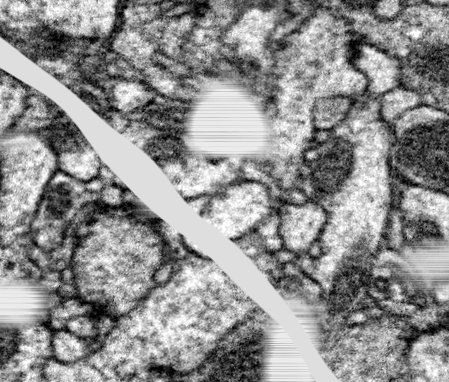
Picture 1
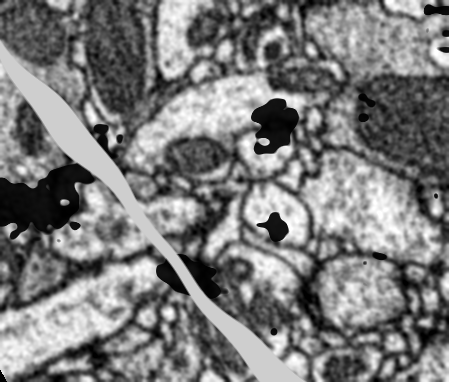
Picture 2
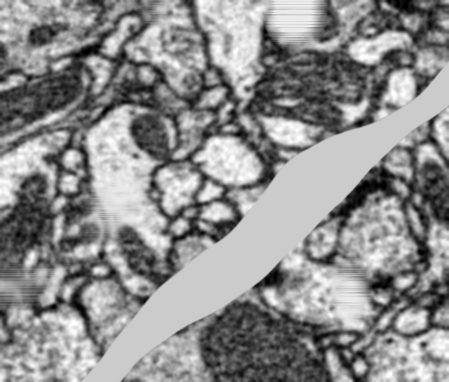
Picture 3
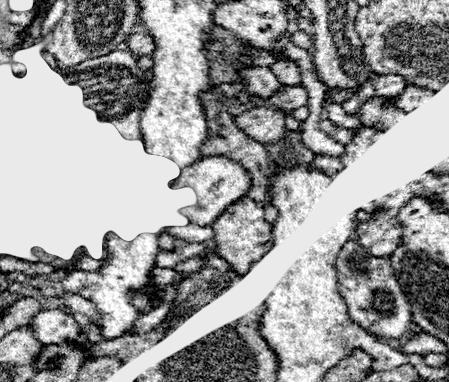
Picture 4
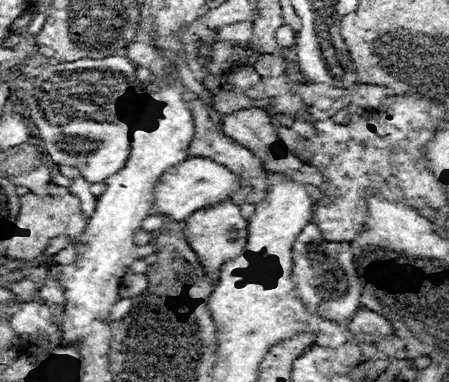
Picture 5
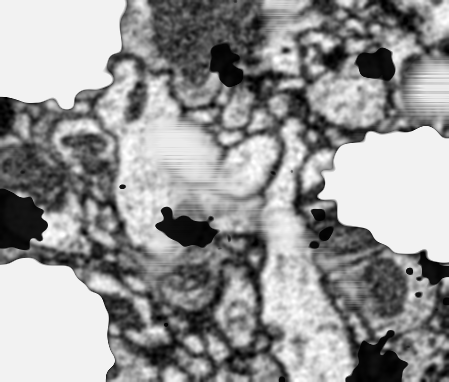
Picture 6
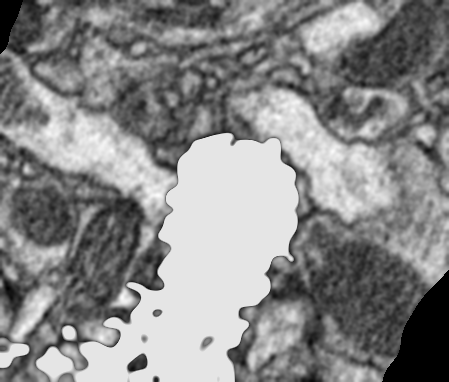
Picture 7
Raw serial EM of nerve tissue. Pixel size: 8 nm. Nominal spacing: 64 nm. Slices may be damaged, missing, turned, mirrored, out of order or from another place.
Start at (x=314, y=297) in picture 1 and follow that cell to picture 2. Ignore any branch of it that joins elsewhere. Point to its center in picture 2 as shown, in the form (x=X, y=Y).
(x=313, y=122)

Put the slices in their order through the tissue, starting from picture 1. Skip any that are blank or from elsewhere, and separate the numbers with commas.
1, 2, 3, 6, 7, 4, 5

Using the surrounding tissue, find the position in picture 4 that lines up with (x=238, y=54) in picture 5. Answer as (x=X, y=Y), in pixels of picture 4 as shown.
(x=252, y=54)

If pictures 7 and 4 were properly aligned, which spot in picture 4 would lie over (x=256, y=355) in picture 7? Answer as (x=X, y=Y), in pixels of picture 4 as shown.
(x=82, y=283)

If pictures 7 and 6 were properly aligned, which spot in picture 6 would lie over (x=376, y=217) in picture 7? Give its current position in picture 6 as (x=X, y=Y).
(x=145, y=59)

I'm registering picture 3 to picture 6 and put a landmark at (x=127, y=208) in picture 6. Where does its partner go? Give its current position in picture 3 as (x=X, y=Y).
(x=99, y=164)

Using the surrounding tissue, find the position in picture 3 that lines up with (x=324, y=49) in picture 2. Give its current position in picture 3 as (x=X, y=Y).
(x=116, y=282)

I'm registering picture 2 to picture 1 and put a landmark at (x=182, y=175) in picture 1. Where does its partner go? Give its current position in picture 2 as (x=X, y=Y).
(x=278, y=285)

